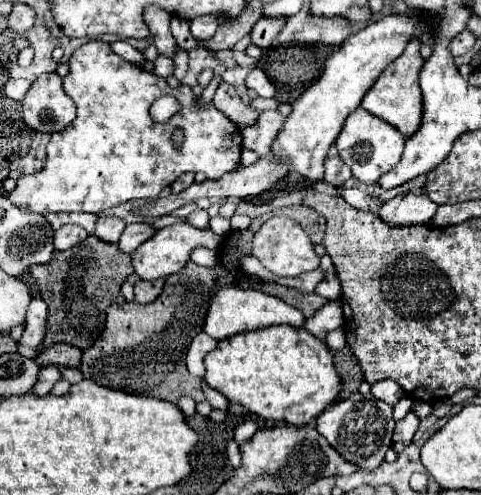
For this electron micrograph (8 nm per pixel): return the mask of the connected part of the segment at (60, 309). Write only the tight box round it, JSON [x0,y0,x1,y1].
[30,235,134,349]

